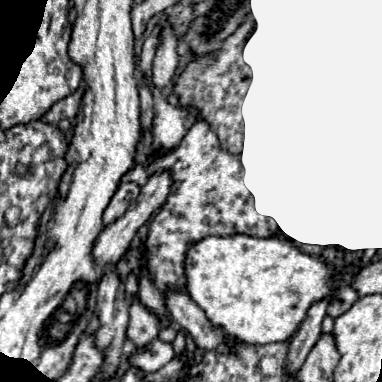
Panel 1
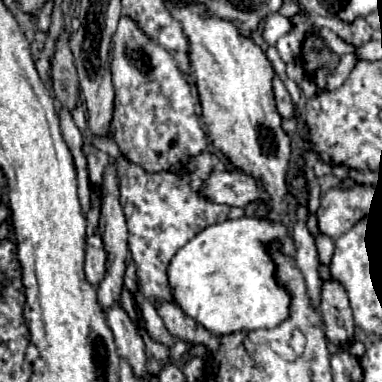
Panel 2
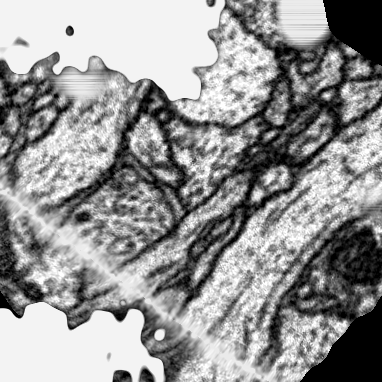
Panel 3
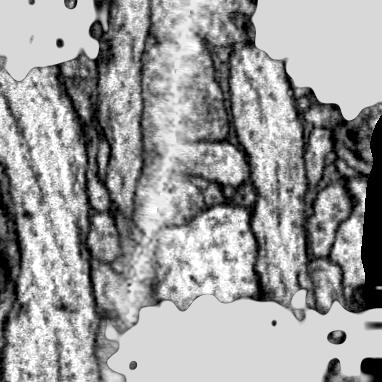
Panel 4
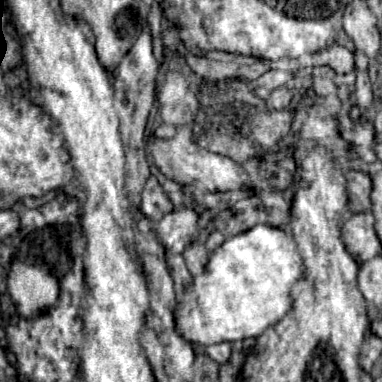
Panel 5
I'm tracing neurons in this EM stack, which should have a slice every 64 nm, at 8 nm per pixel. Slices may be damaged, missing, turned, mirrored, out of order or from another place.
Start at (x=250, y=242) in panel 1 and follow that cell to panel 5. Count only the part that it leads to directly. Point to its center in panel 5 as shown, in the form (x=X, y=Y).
(x=246, y=288)

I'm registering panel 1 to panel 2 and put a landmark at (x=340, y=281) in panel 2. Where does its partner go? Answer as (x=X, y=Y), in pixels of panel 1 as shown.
(x=339, y=332)

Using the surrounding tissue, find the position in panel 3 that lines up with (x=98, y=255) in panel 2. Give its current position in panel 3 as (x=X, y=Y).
(x=269, y=186)

